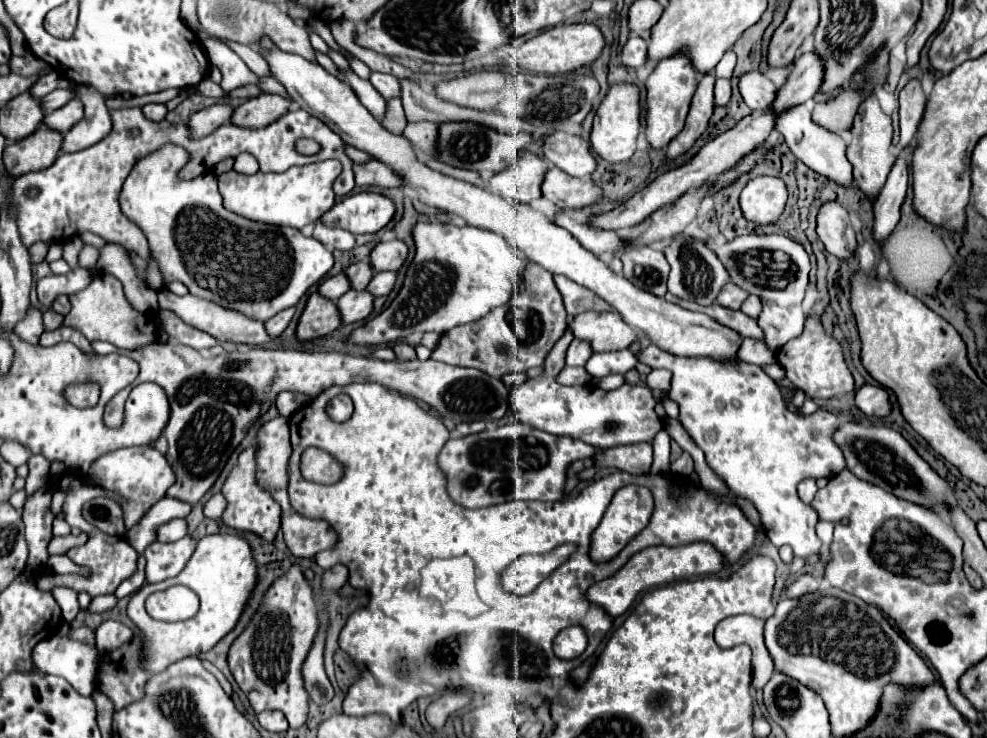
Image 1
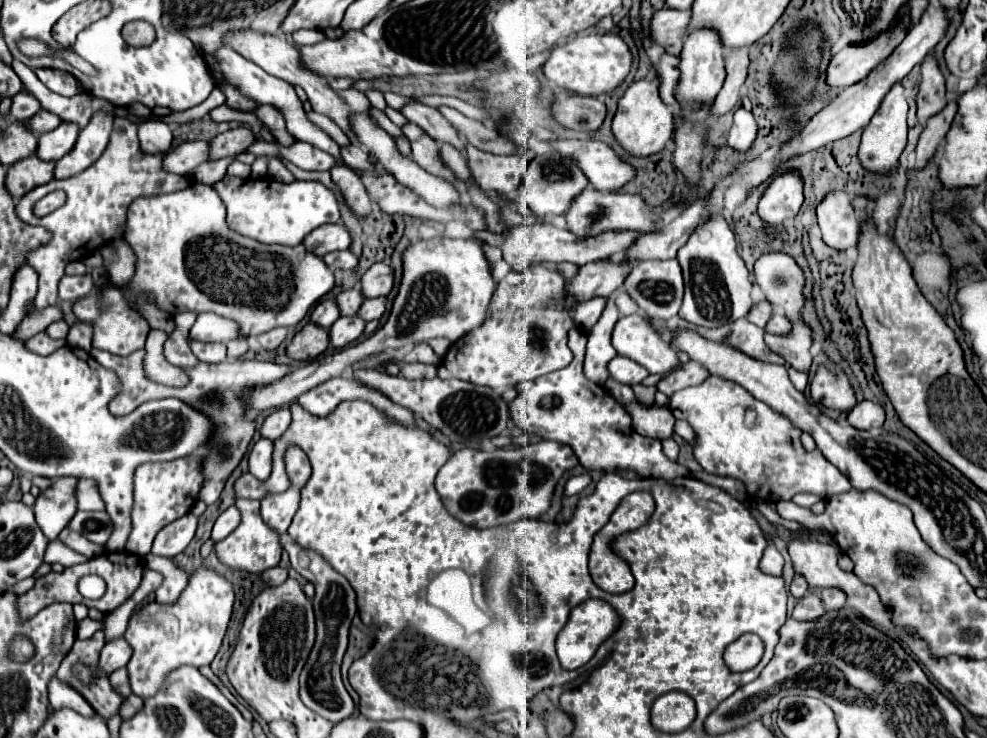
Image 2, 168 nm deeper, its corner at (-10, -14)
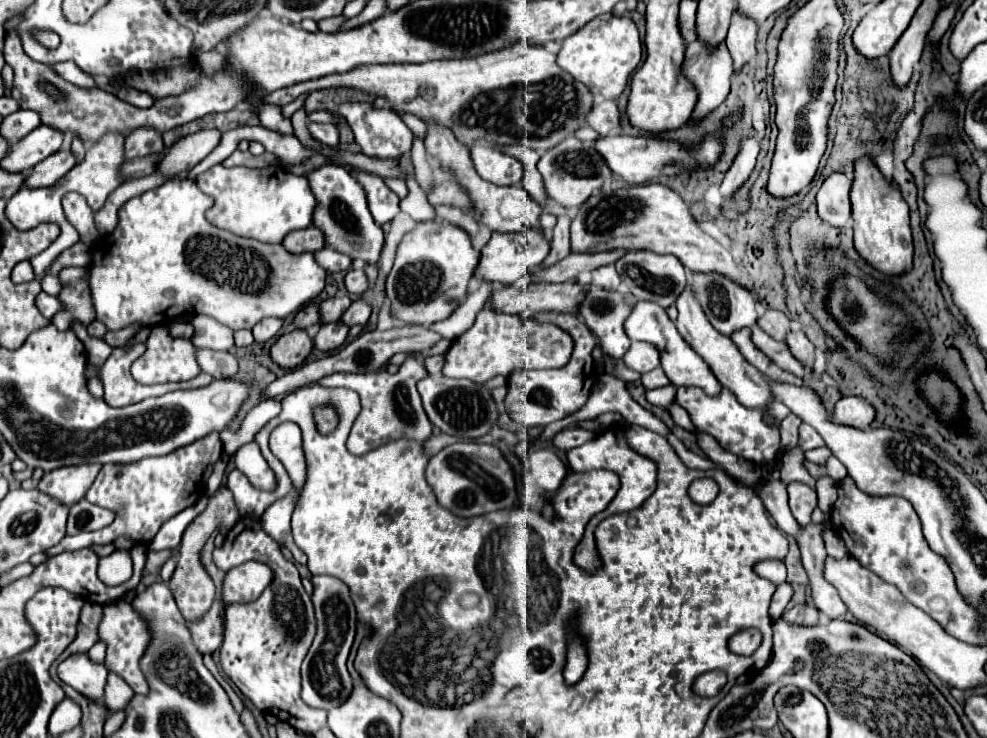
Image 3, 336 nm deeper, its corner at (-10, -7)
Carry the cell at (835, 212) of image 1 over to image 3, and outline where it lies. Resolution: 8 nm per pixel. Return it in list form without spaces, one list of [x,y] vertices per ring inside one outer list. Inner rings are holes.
[[[832,173],[816,195],[818,215],[832,227],[846,227],[850,221],[850,187],[852,181],[842,173]]]

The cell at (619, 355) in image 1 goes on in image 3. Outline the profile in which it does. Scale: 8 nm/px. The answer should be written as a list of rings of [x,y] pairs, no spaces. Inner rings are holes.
[[[632,343],[622,361],[626,367],[638,373],[648,373],[658,367],[658,351],[654,351],[654,347],[650,347],[648,343]]]

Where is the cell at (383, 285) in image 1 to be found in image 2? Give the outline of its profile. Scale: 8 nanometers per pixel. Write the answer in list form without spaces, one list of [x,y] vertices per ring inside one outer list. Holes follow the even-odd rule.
[[[370,298],[362,302],[362,308],[358,310],[358,316],[364,318],[364,322],[368,320],[378,320],[386,310],[386,298]]]

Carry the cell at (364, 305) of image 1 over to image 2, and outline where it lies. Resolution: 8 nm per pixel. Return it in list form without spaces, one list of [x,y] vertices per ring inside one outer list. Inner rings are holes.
[[[344,316],[338,318],[338,322],[334,322],[334,326],[330,328],[330,344],[334,348],[344,348],[352,342],[356,342],[356,338],[360,338],[364,332],[364,320],[358,316]]]

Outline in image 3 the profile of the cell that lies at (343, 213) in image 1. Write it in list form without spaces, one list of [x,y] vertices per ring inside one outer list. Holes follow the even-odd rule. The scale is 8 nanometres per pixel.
[[[310,225],[302,231],[292,231],[290,235],[286,235],[282,245],[288,251],[294,251],[294,253],[302,253],[302,251],[314,253],[314,251],[320,251],[326,245],[326,237],[318,227]]]

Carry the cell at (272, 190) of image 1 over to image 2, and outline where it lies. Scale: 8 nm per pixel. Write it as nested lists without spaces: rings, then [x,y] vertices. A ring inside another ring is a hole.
[[[226,174],[212,186],[228,210],[226,222],[230,230],[254,238],[258,242],[296,246],[318,226],[334,224],[340,220],[336,196],[322,182],[294,180],[290,184],[284,184],[274,180],[272,176],[238,178]]]

